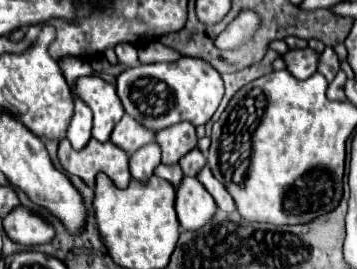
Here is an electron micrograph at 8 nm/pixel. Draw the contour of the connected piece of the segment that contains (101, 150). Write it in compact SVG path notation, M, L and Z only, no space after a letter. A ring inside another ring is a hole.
M63 138L59 142L59 162L67 174L79 176L89 188L93 188L95 176L99 172L105 172L117 188L127 188L131 180L127 166L129 158L113 142L103 144L91 138L83 150L73 150L69 140Z

